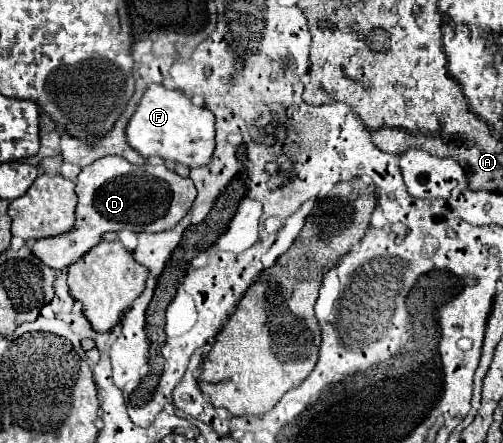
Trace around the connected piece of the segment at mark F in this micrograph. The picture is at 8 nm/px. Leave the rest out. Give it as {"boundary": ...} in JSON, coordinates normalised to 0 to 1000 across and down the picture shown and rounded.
{"boundary":[[[296,190],[272,248],[249,284],[252,325],[280,352],[316,352],[324,361],[344,361],[376,379],[408,375],[419,361],[427,334],[427,262],[412,244],[388,239],[364,208],[332,203],[320,190]]]}

